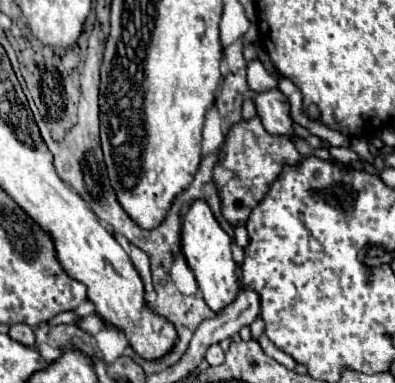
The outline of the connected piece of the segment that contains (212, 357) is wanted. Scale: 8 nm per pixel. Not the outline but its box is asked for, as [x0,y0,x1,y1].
[205,343,225,365]

